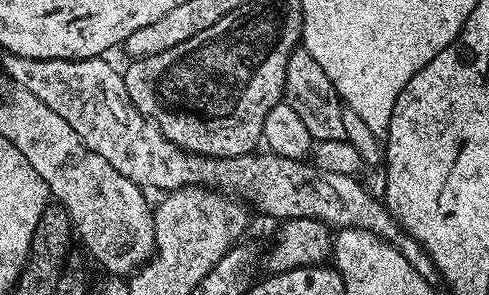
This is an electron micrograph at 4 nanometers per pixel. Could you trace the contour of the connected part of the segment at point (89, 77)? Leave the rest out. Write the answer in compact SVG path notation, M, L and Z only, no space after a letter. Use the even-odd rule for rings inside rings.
M106 58L35 59L35 89L29 93L36 95L60 115L77 132L85 147L89 147L115 171L120 171L121 175L142 188L151 187L168 193L189 185L216 186L218 190L240 195L244 202L257 206L259 210L277 218L277 221L313 218L339 229L371 230L401 251L401 255L408 259L418 274L428 279L436 276L431 254L425 252L387 208L383 210L383 221L387 221L387 225L379 225L379 221L371 217L371 205L378 205L381 199L370 194L356 176L325 172L306 160L270 151L252 151L235 157L186 152L166 139L157 124L133 104L125 87L123 73L117 71Z

